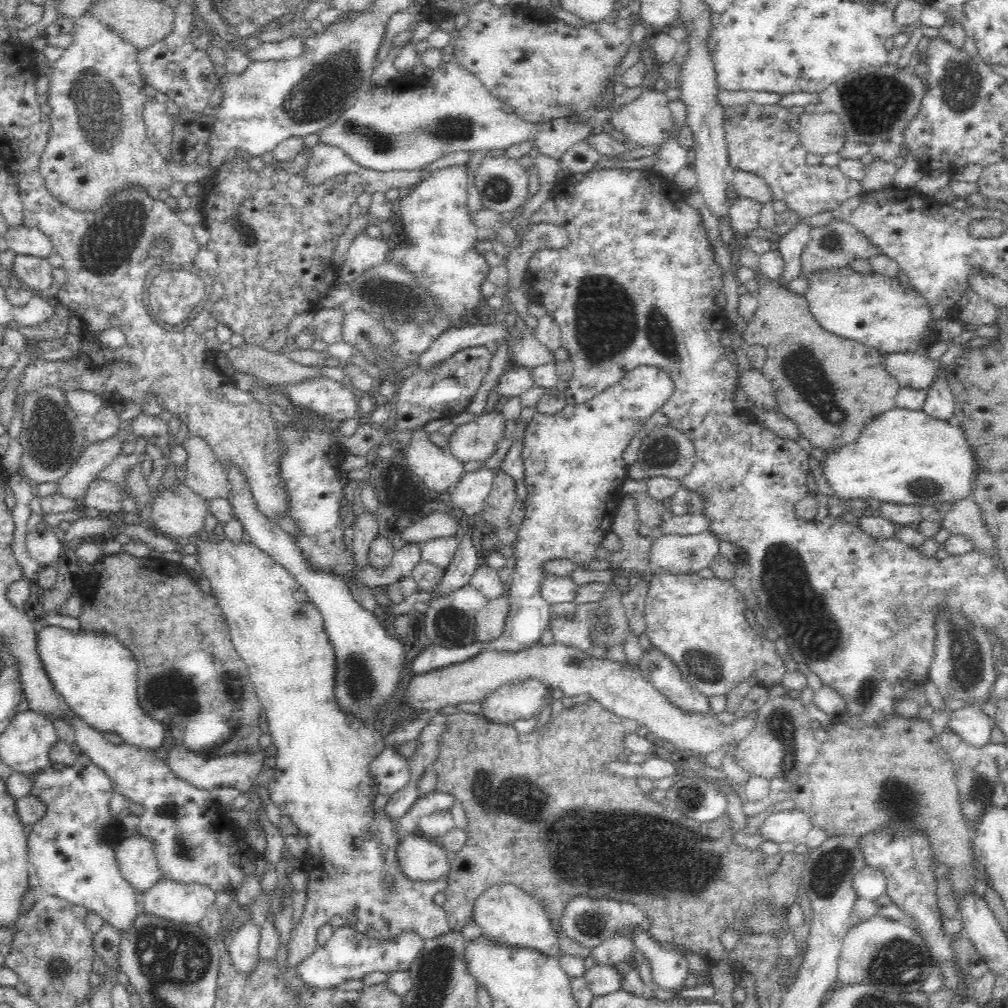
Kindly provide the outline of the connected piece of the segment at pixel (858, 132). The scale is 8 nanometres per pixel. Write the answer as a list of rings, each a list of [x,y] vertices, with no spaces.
[[[886,61],[846,73],[840,80],[818,92],[820,105],[841,118],[847,140],[873,146],[876,142],[900,145],[910,122],[920,114],[928,84],[912,68],[898,68]]]

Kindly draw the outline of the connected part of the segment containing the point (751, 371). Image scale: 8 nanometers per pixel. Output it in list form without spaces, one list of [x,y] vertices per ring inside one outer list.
[[[750,367],[748,370],[740,371],[739,375],[740,388],[751,402],[764,407],[764,409],[776,410],[774,389],[761,370]]]

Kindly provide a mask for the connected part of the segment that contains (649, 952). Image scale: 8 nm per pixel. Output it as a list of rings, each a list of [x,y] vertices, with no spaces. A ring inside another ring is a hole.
[[[638,928],[636,936],[636,950],[644,952],[646,960],[650,962],[652,984],[664,990],[679,992],[682,982],[688,976],[688,960],[678,950],[668,950],[651,937],[649,933]]]

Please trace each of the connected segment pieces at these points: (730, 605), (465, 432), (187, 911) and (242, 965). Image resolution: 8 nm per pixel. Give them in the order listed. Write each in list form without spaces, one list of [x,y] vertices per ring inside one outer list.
[[[655,570],[645,600],[646,635],[652,646],[679,668],[682,676],[700,693],[727,695],[740,681],[756,675],[760,685],[778,686],[787,670],[773,643],[763,638],[746,620],[746,600],[729,577],[700,578],[697,573],[670,575]]]
[[[501,412],[480,413],[474,420],[456,428],[449,438],[448,448],[462,464],[483,461],[494,452],[502,432],[504,417]]]
[[[162,876],[149,889],[140,893],[142,893],[142,902],[138,902],[137,906],[138,908],[140,906],[142,915],[159,917],[183,925],[201,923],[216,898],[216,892],[210,888],[210,885],[198,881],[182,883],[182,881],[174,881],[170,877]]]
[[[250,922],[231,936],[226,950],[229,951],[232,964],[240,974],[252,974],[260,964],[260,931],[258,924]]]

